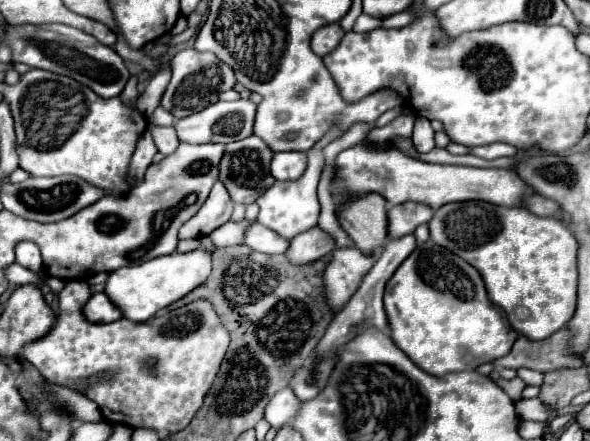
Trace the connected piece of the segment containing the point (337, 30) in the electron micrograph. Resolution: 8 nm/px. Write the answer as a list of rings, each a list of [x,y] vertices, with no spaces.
[[[331,23],[331,25],[319,27],[313,33],[313,37],[311,37],[311,49],[313,49],[313,53],[319,55],[319,57],[331,53],[339,45],[343,35],[345,35],[345,31],[341,29],[339,23]]]

